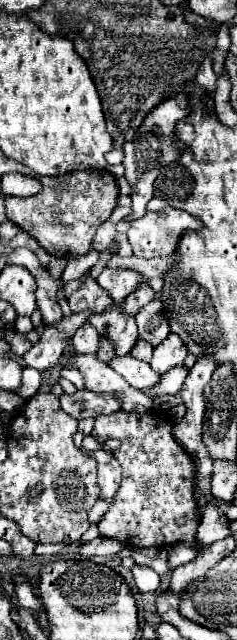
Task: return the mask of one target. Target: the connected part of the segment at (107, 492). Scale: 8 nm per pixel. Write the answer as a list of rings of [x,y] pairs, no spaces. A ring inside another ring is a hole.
[[[97,450],[97,452],[89,452],[89,454],[97,460],[97,480],[99,480],[99,488],[101,488],[99,498],[103,498],[111,504],[113,496],[121,484],[121,466],[105,450]]]

